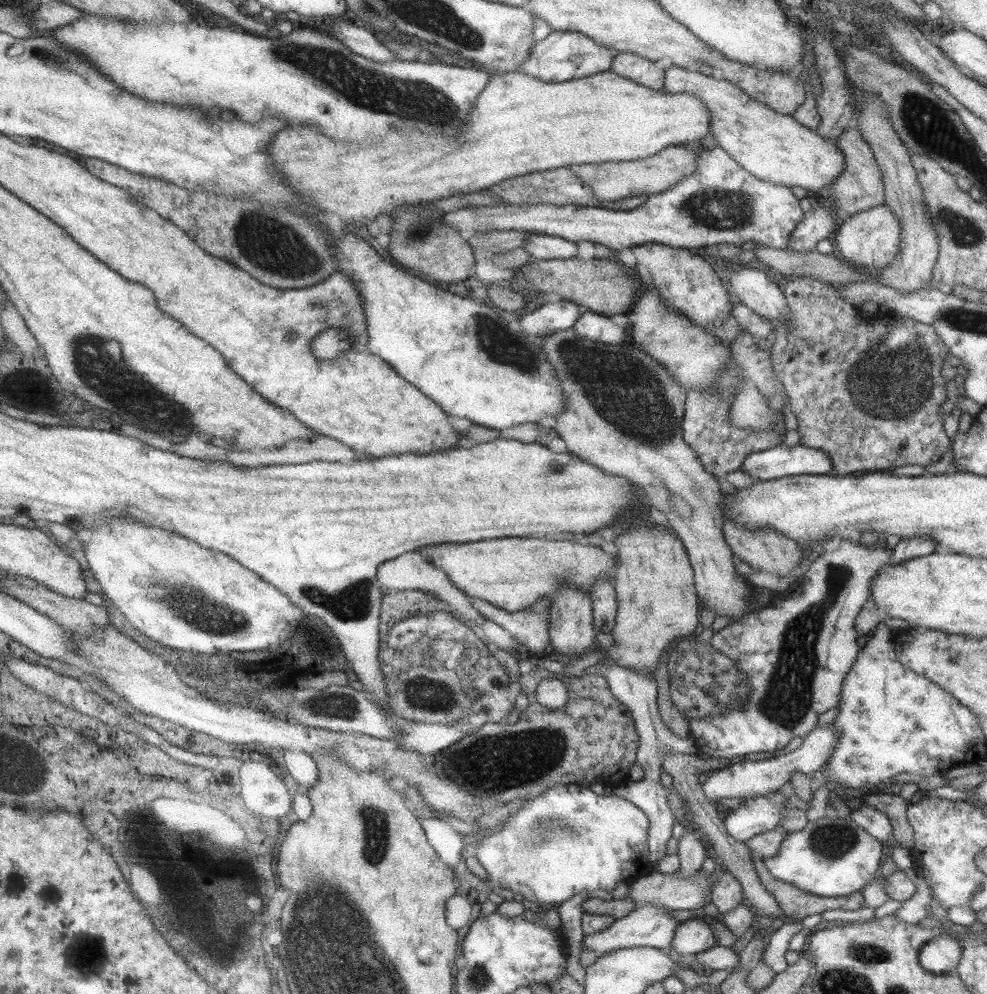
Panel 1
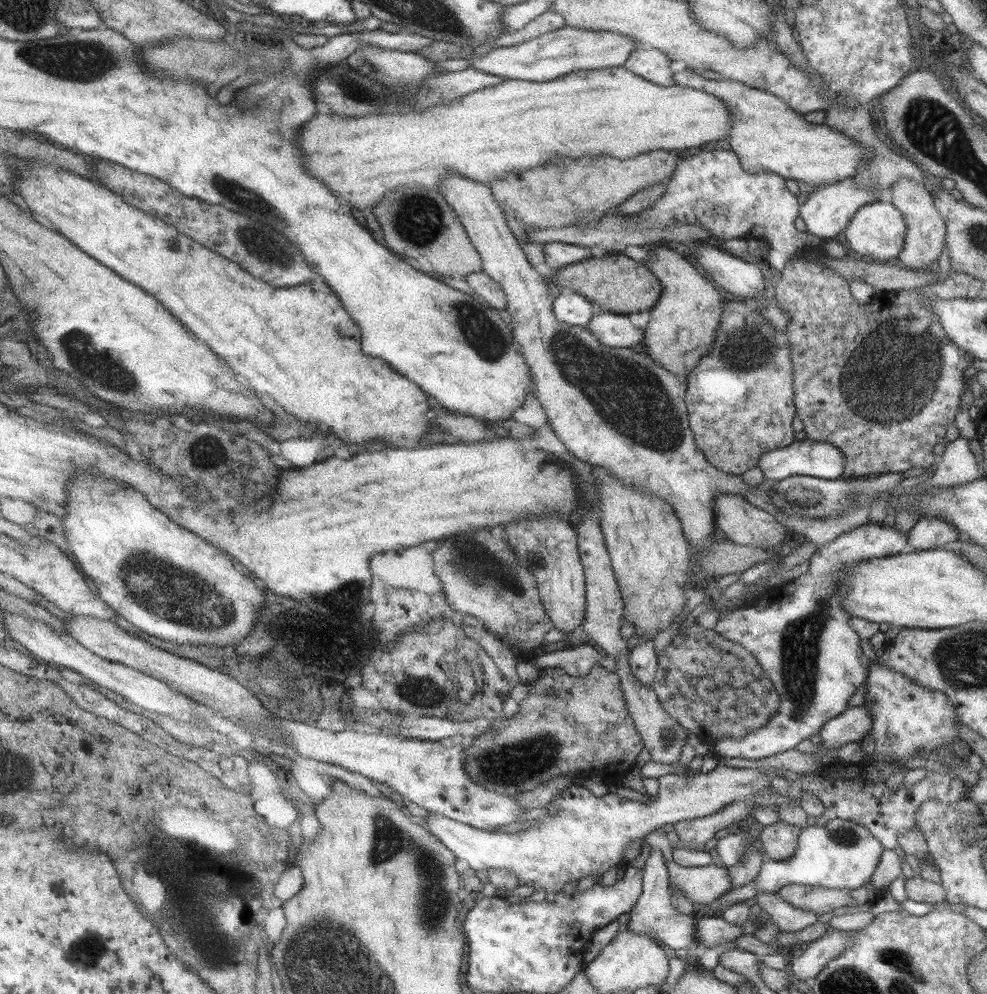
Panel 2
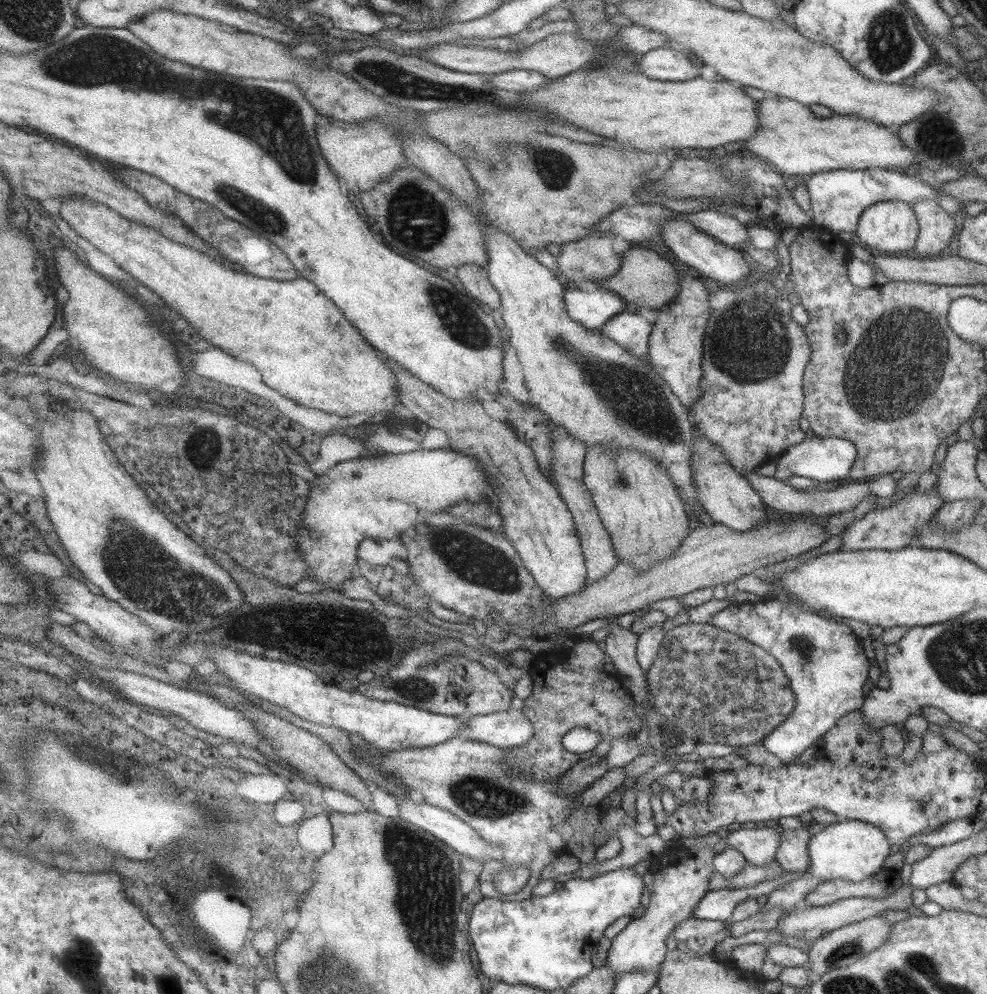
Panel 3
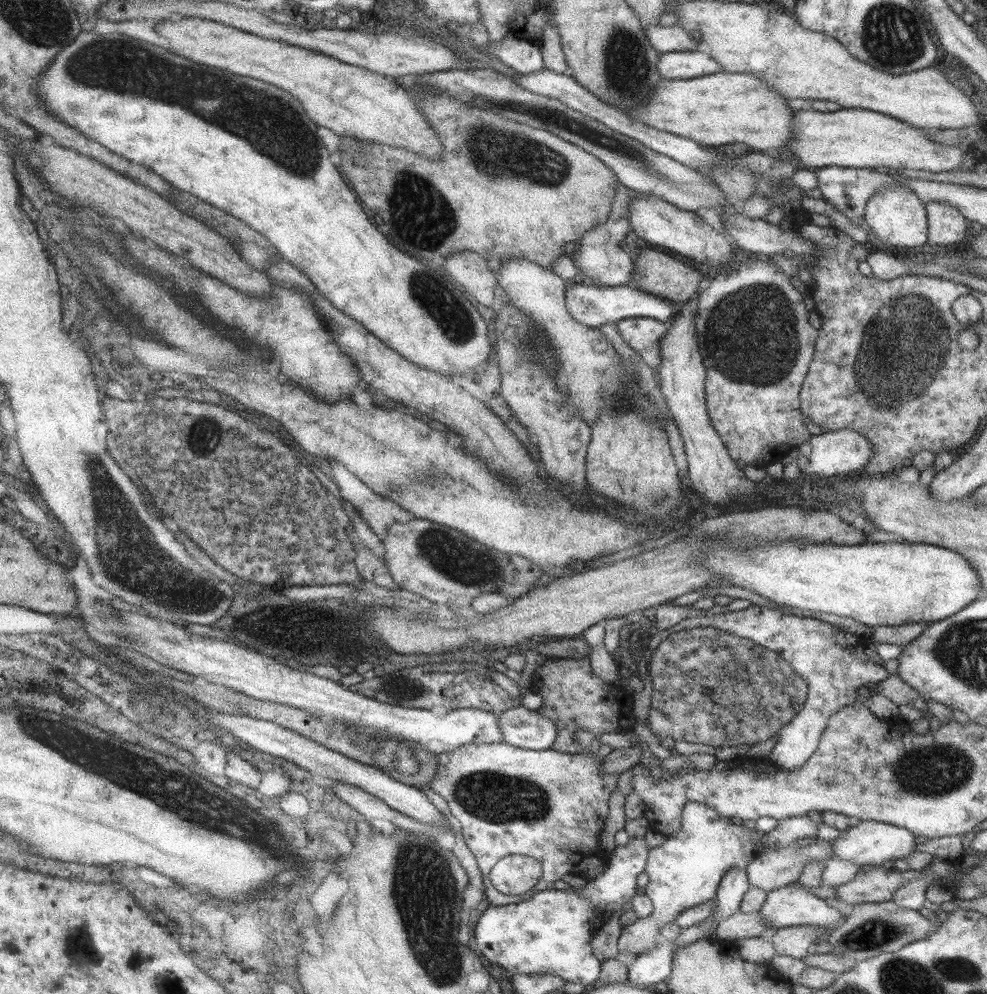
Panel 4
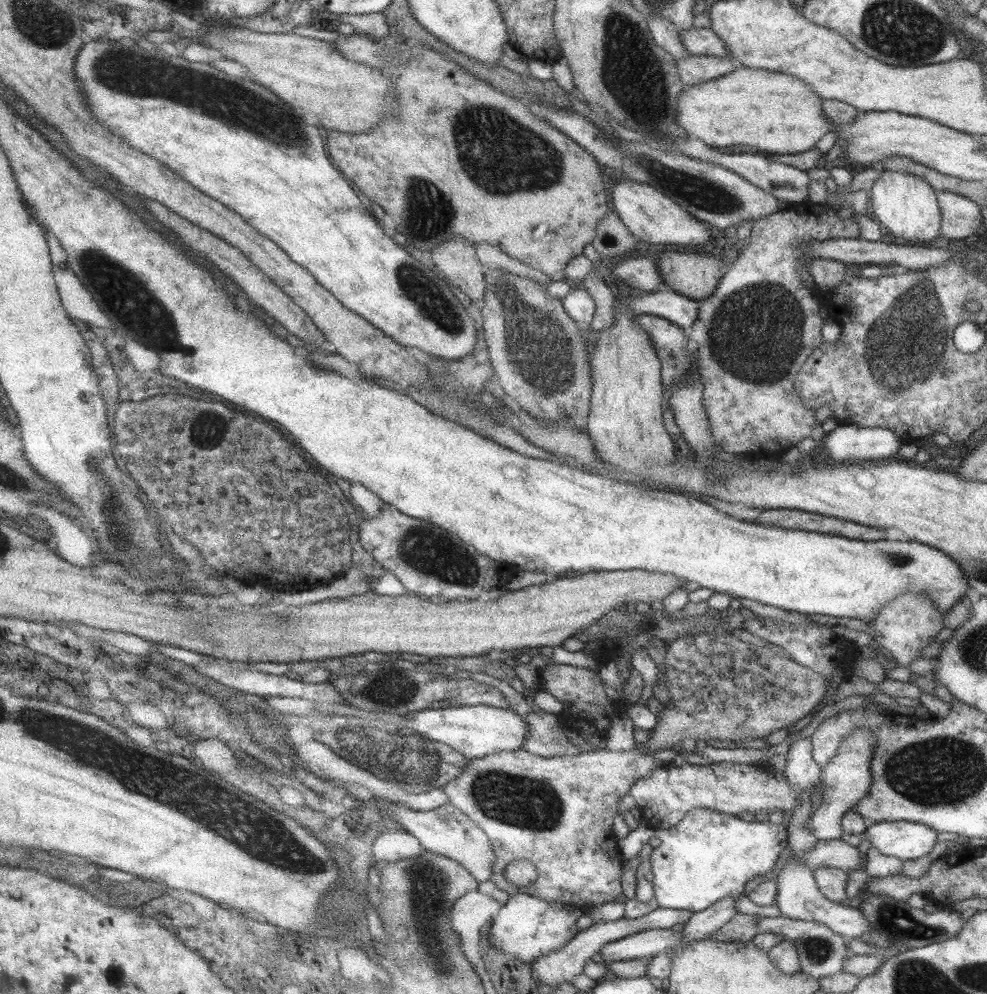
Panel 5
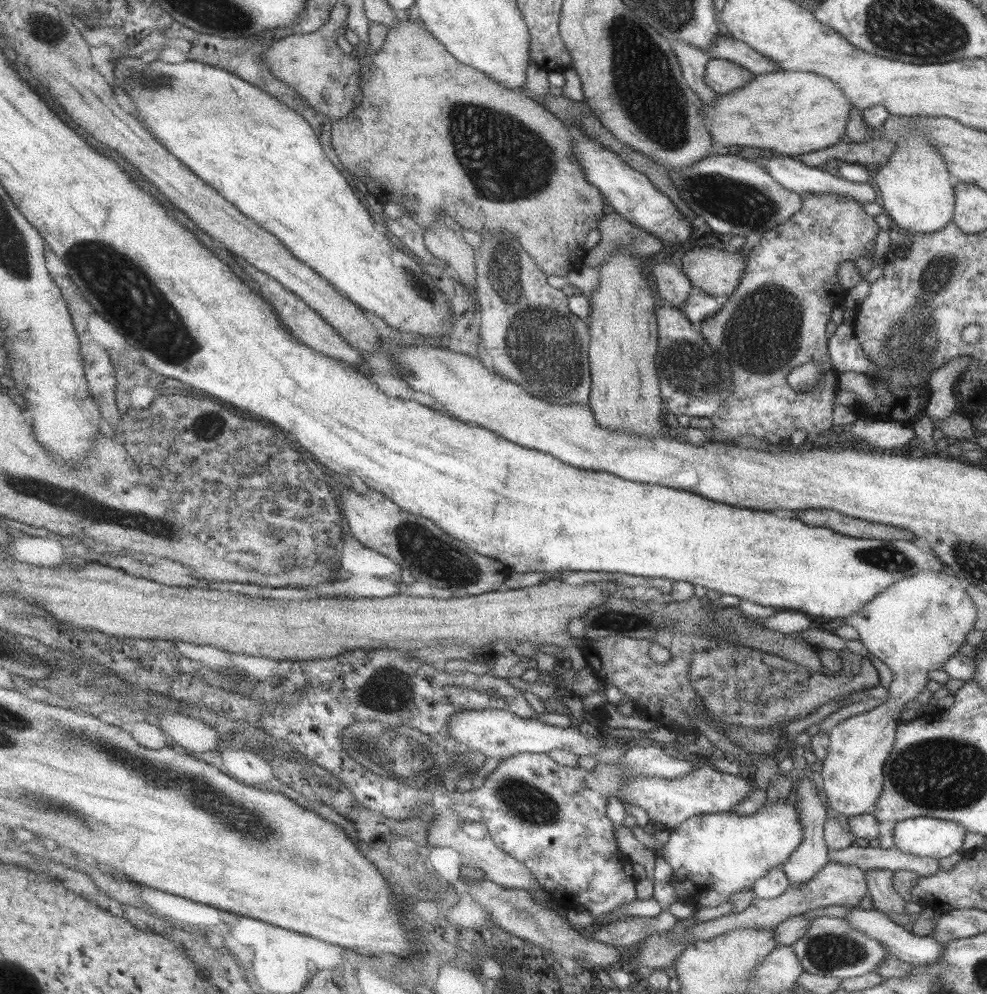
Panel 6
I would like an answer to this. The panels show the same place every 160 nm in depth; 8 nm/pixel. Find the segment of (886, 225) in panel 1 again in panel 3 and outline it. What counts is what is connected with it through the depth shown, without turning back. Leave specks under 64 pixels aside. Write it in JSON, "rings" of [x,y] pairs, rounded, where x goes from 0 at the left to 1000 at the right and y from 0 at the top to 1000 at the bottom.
{"rings":[[[896,201],[879,207],[870,217],[864,236],[870,239],[869,244],[878,247],[888,256],[905,256],[921,252],[929,241],[929,220],[918,203]]]}

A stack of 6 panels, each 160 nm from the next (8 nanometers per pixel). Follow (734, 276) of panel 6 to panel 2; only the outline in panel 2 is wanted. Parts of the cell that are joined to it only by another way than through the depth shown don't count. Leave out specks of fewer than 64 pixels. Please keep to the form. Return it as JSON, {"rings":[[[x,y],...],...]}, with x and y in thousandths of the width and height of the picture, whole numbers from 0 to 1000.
{"rings":[[[629,254],[613,256],[610,259],[597,259],[589,264],[573,266],[560,272],[560,284],[570,293],[588,296],[593,302],[601,304],[609,313],[637,316],[660,311],[668,300],[668,283],[660,276],[655,265],[645,265]]]}

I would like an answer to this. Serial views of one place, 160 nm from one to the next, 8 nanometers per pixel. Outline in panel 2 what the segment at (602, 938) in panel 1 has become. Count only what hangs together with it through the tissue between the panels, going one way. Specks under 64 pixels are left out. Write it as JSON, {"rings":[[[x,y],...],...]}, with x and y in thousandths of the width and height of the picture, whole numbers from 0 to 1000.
{"rings":[[[660,854],[653,869],[650,871],[650,896],[647,898],[642,910],[637,914],[637,926],[630,934],[638,936],[641,940],[658,942],[666,950],[674,950],[679,956],[693,954],[701,958],[696,970],[706,971],[707,962],[713,956],[703,944],[702,920],[686,918],[679,906],[679,893],[677,890],[677,876],[675,865],[670,856]]]}

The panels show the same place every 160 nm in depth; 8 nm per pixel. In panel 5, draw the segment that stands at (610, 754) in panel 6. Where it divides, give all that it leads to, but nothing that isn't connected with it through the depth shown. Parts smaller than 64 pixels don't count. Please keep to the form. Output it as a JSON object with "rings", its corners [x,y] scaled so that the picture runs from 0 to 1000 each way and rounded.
{"rings":[[[479,709],[478,711],[465,712],[449,712],[449,714],[425,714],[425,716],[416,716],[410,718],[410,724],[418,731],[418,735],[427,740],[432,740],[435,744],[447,746],[452,748],[460,755],[465,757],[471,763],[481,763],[489,761],[493,758],[504,756],[519,756],[529,753],[529,746],[534,738],[534,727],[530,725],[529,721],[522,718],[516,712],[502,712],[493,709]]]}

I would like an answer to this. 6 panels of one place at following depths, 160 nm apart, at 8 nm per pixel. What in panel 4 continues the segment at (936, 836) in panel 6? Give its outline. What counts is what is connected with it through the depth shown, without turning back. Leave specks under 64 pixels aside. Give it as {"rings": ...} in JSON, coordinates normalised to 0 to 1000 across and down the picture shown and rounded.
{"rings":[[[880,824],[879,826],[869,826],[866,831],[851,836],[848,843],[841,847],[841,853],[843,853],[844,862],[859,865],[868,872],[875,870],[882,872],[893,870],[899,865],[913,864],[925,857],[929,850],[925,847],[927,842],[925,837],[911,831],[903,831]]]}

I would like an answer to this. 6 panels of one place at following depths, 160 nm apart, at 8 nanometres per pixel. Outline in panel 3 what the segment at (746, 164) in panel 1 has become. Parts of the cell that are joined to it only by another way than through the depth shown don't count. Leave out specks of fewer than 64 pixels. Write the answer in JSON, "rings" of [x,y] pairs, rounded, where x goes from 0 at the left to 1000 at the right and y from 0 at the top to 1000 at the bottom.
{"rings":[[[787,96],[767,102],[769,129],[755,141],[753,154],[781,162],[794,178],[812,179],[840,171],[893,169],[917,171],[929,168],[927,156],[909,138],[907,128],[895,128],[865,116],[827,119],[818,107]]]}

